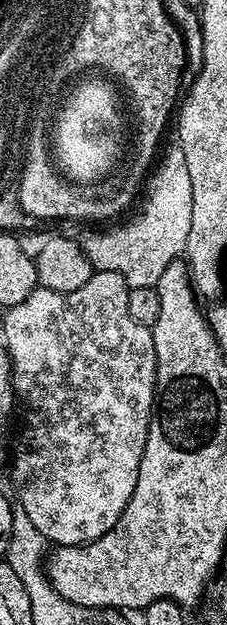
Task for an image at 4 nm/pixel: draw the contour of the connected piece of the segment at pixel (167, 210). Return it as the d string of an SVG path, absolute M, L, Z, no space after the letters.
M170 146L166 149L169 159L153 181L149 199L134 223L118 232L91 231L90 237L81 241L95 270L120 274L131 288L155 287L166 267L186 251L188 226L192 226L192 178L188 174L188 162L184 162L183 148Z

